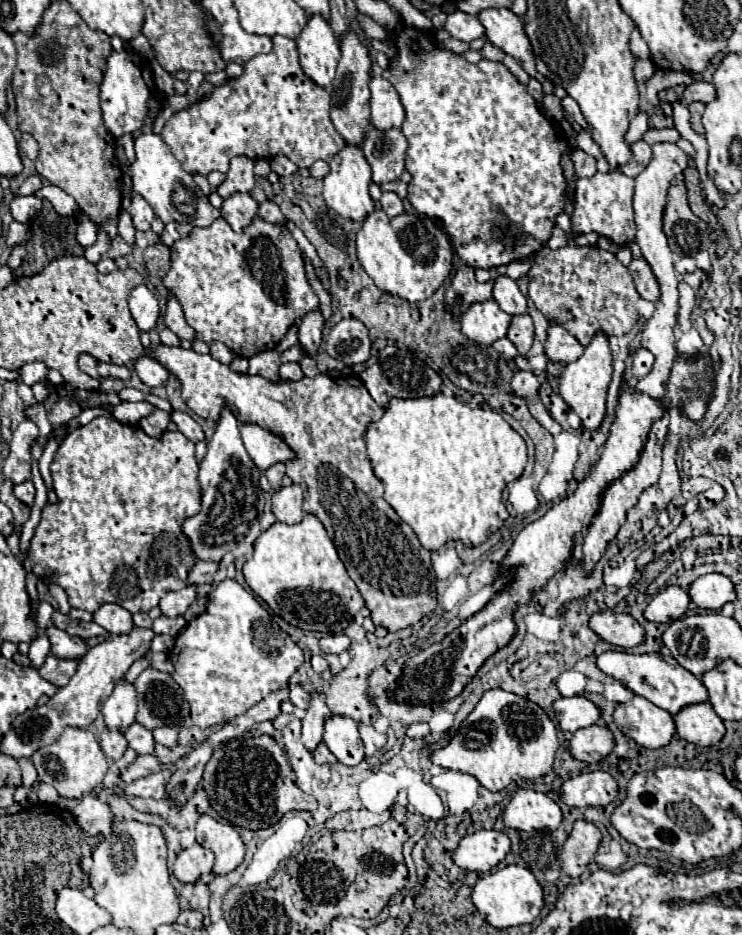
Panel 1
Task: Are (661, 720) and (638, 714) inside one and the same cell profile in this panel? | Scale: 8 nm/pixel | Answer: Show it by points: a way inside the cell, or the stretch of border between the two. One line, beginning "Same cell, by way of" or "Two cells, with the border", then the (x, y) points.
Same cell, by way of (636, 720)

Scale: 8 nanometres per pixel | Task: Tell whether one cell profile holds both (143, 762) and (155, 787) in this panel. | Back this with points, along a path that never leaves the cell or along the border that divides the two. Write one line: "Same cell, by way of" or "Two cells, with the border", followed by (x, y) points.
Two cells, with the border (126, 784), (130, 784), (132, 781), (145, 777), (146, 775), (159, 773), (159, 770), (162, 770), (163, 767)

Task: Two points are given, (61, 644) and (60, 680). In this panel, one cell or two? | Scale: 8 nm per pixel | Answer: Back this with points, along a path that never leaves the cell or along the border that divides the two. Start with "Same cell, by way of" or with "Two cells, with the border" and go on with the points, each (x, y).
Two cells, with the border (50, 654), (55, 655), (56, 657), (66, 659), (74, 658), (79, 660)

